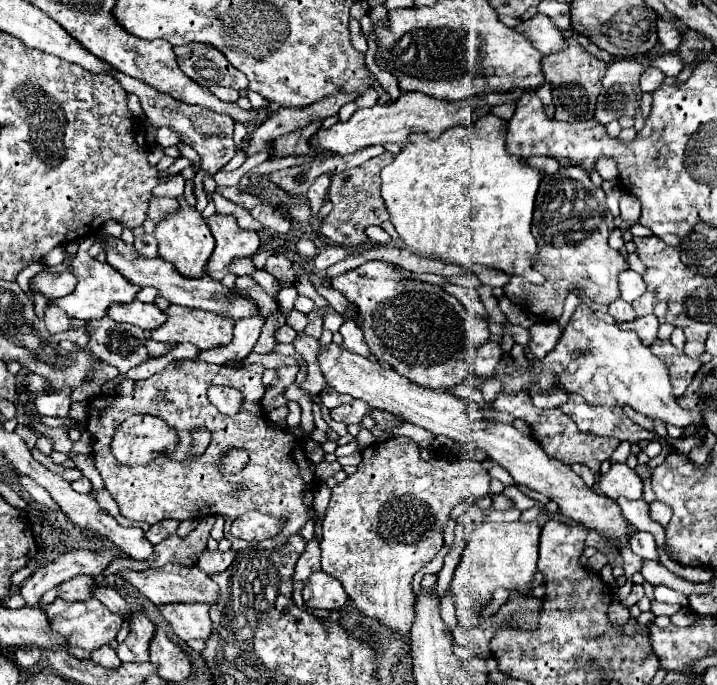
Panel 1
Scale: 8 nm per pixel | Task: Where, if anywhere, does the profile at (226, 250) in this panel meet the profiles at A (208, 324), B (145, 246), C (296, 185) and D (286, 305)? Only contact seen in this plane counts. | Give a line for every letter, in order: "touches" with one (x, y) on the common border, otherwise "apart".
A: apart
B: apart
C: apart
D: apart

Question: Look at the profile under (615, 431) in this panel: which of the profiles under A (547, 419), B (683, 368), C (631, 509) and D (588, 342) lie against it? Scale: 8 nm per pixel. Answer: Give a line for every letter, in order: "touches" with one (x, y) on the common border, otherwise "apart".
A: touches (583, 432)
B: apart
C: apart
D: touches (591, 403)

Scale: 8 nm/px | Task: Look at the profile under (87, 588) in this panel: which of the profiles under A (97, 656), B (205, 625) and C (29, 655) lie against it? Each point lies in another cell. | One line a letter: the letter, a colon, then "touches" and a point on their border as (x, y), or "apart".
A: apart
B: apart
C: apart

